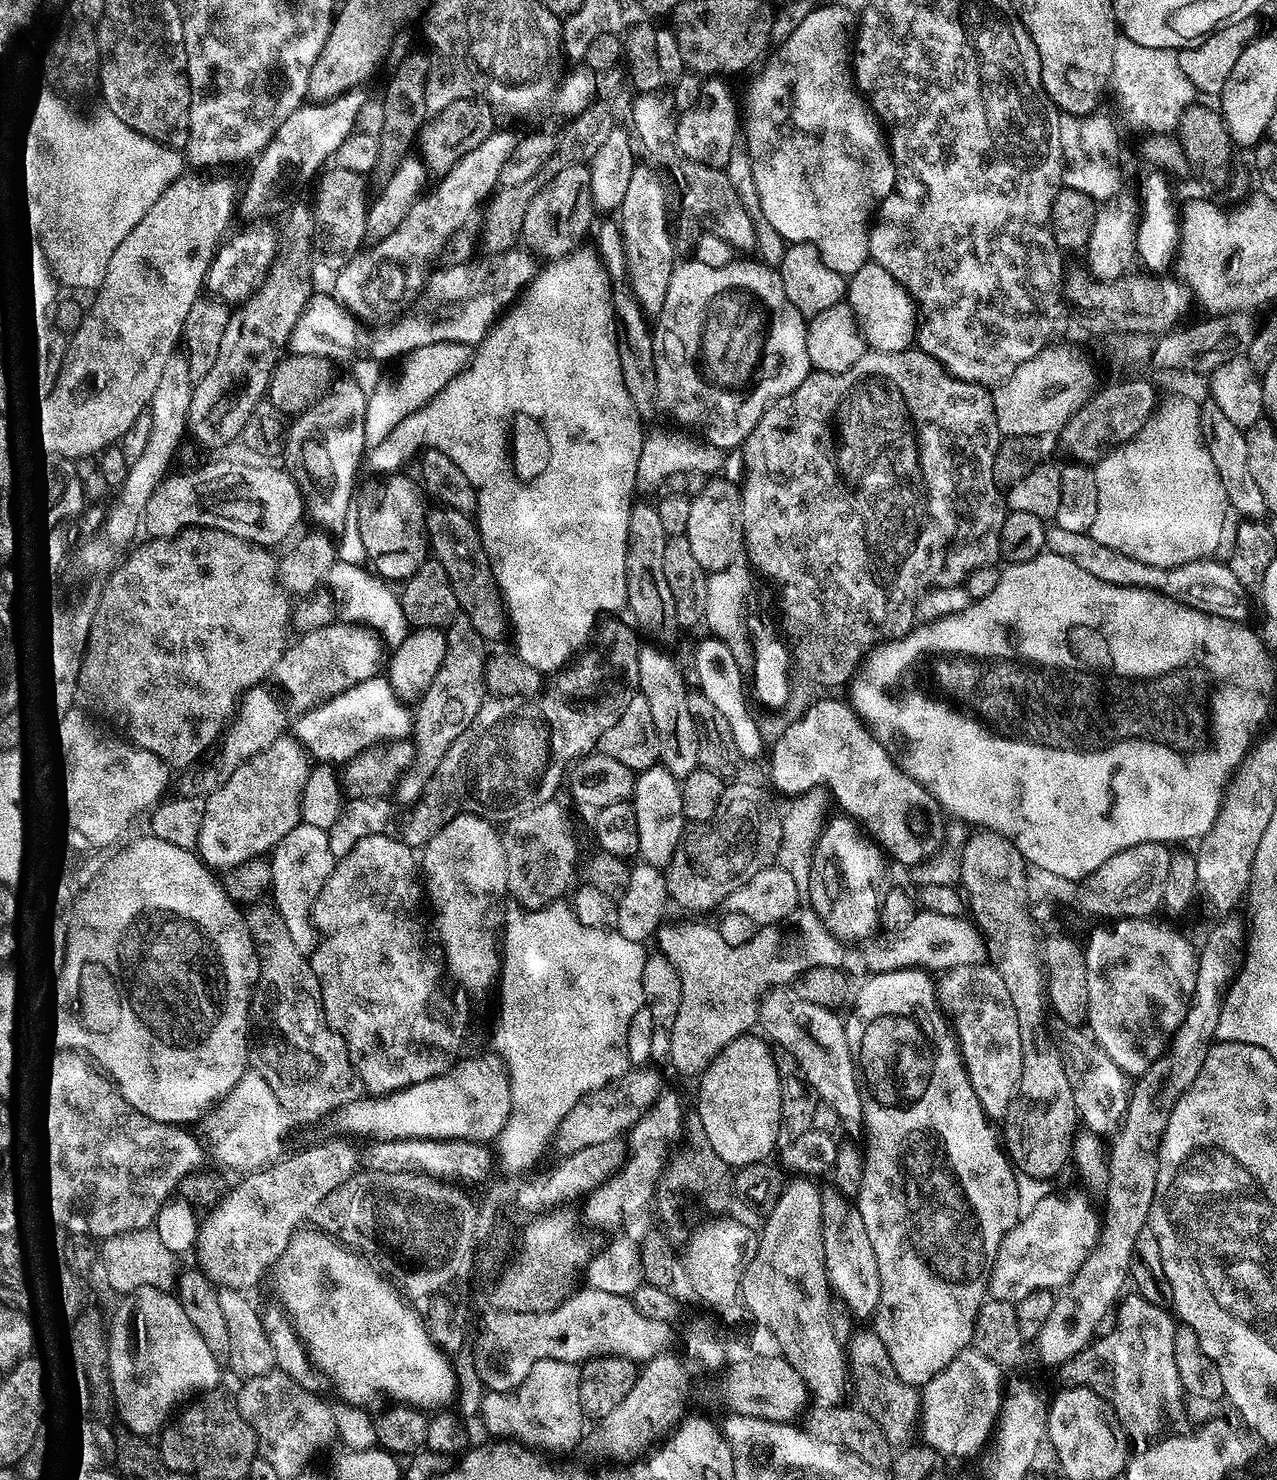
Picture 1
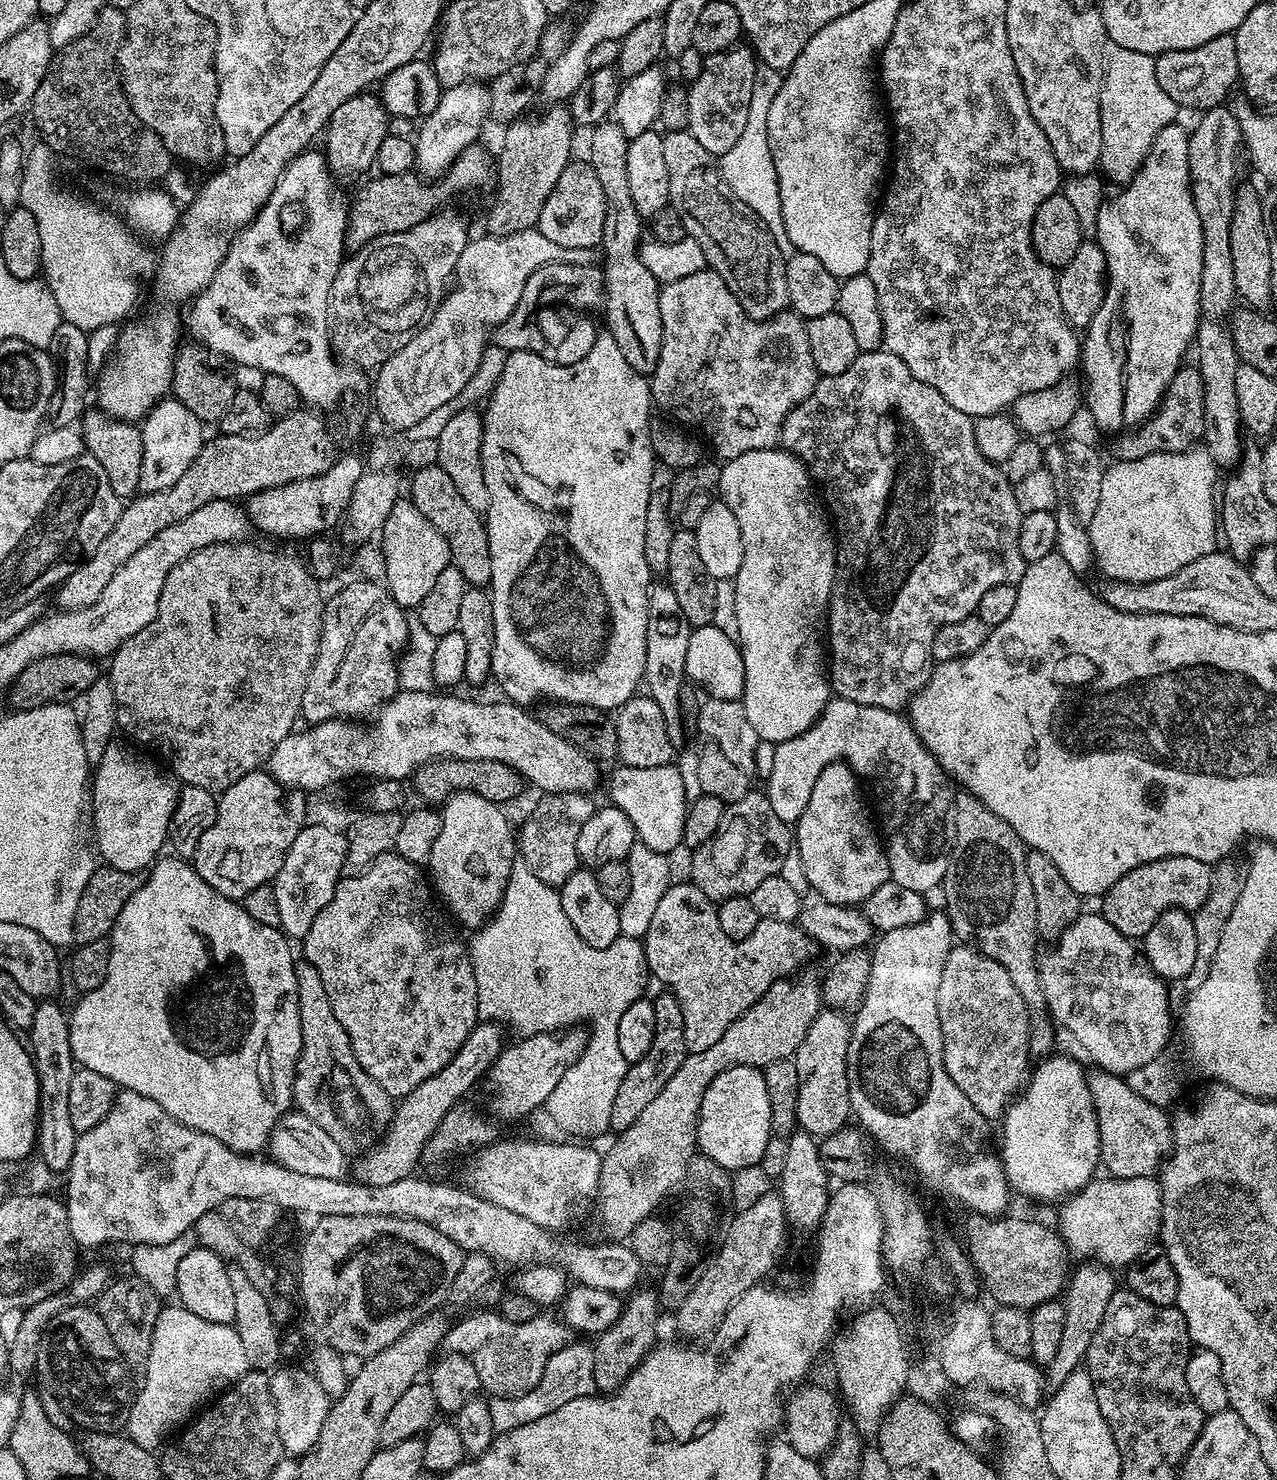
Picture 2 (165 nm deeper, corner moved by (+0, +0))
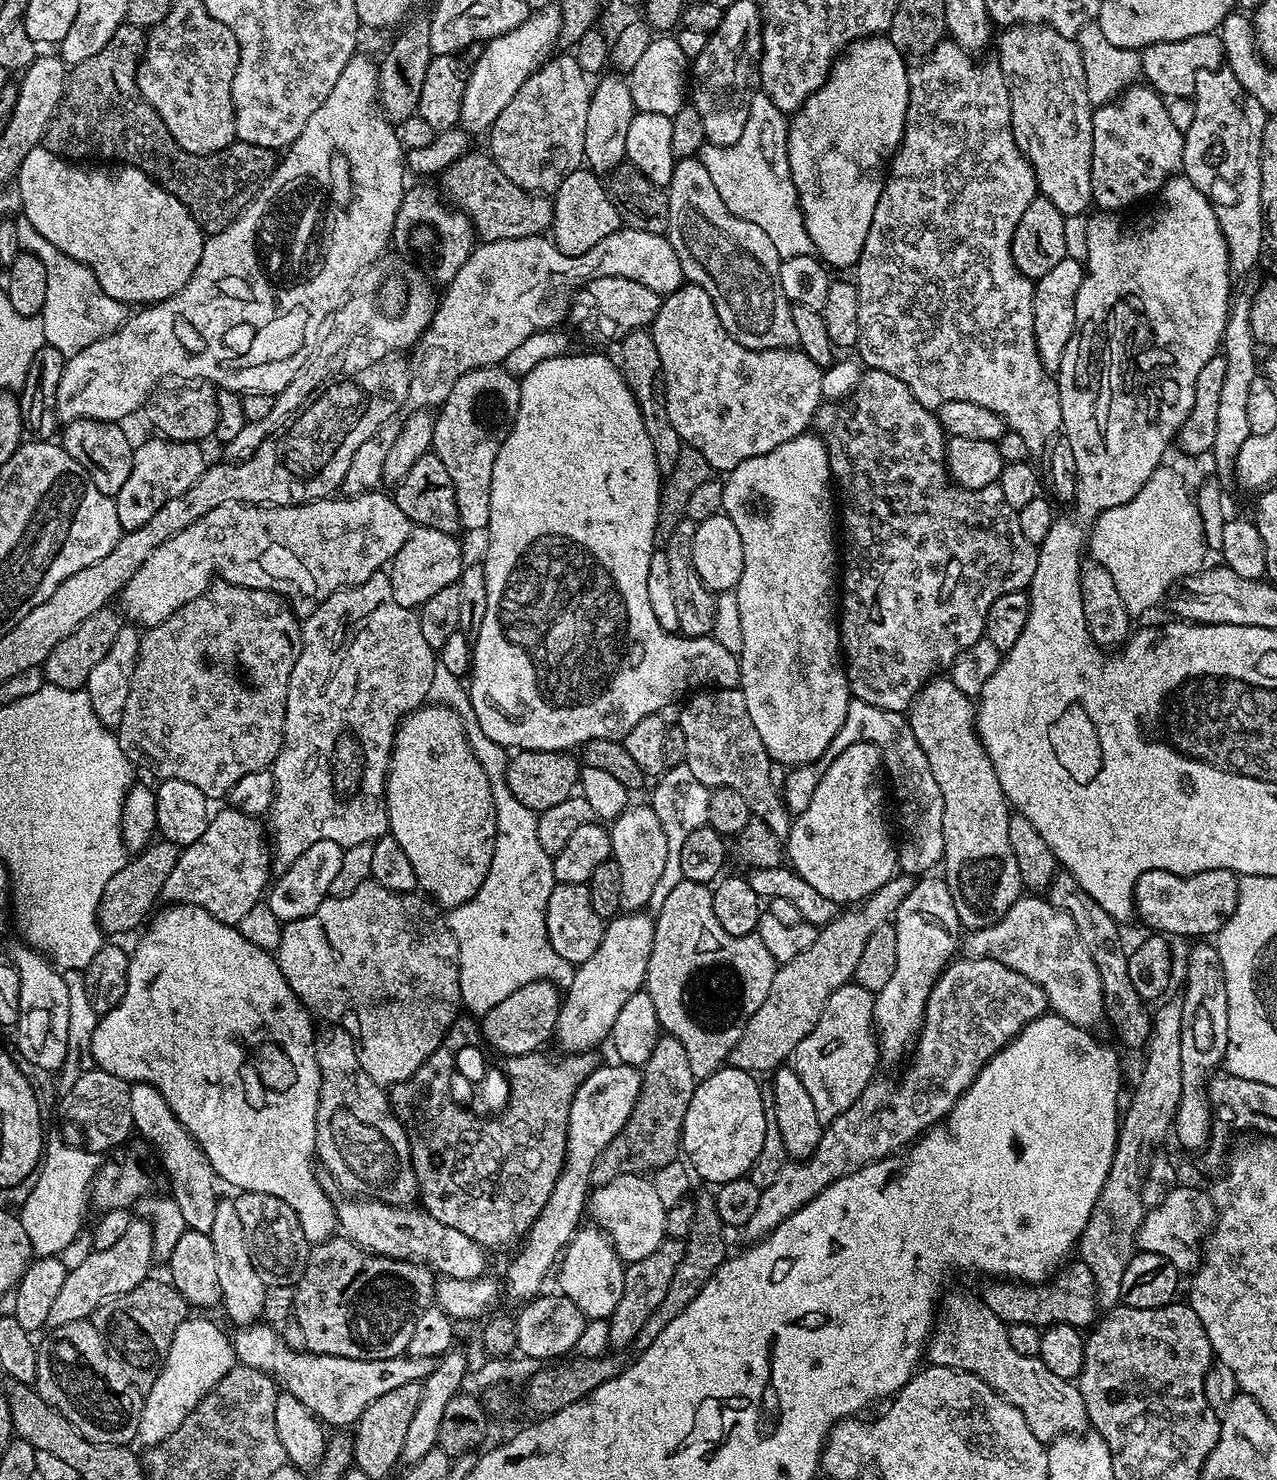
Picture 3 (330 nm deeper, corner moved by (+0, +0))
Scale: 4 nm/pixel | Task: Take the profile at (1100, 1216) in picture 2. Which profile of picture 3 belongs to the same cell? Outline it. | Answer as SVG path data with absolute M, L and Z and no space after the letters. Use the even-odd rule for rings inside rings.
M1176 1186L1168 1191L1157 1208L1145 1211L1144 1221L1136 1235L1136 1246L1139 1251L1170 1258L1170 1262L1174 1262L1181 1273L1188 1274L1199 1265L1206 1234L1211 1232L1215 1223L1216 1207L1207 1191L1199 1192L1196 1188Z

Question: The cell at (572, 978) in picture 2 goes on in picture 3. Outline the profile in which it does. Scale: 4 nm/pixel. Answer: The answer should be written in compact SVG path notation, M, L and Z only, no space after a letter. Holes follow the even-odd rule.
M436 667L428 700L452 708L459 714L470 750L474 758L478 758L478 766L486 770L494 798L496 841L486 882L482 882L478 894L470 898L470 902L451 909L446 916L460 951L460 999L463 1007L469 1013L483 1014L498 1006L502 998L510 998L514 990L535 980L550 980L557 986L566 986L572 980L574 966L550 944L546 906L552 889L557 885L553 857L542 850L537 812L518 802L507 785L509 749L498 742L490 742L490 738L482 734L465 681L460 681L450 669Z

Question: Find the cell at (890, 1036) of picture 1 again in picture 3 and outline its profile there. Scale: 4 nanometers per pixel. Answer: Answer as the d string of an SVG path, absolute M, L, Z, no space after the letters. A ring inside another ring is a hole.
M928 874L917 879L910 894L902 898L894 917L898 934L898 963L890 982L875 993L876 1005L872 1011L875 1031L878 1033L878 1048L888 1060L896 1060L900 1052L913 1047L920 1027L924 1024L926 1002L941 972L948 967L956 948L962 940L962 925L958 910L954 910L954 898L948 883L939 875Z

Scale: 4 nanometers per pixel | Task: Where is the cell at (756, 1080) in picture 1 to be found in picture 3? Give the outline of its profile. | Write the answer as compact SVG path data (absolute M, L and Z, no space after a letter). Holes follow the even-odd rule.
M722 1066L697 1083L684 1119L682 1152L691 1171L711 1186L751 1173L766 1138L766 1114L759 1092L760 1084L753 1073L731 1066Z

